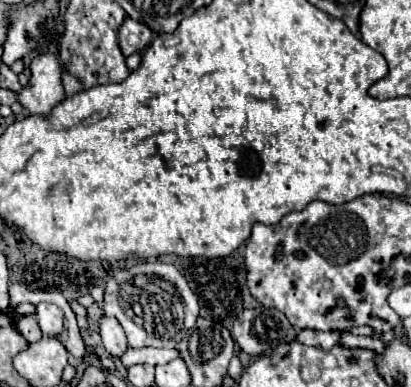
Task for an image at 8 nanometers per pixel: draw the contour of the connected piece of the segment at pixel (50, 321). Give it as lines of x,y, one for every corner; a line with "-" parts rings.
41,302
37,304
37,322
41,326
41,332
47,336
59,336
63,330
63,310
55,304

